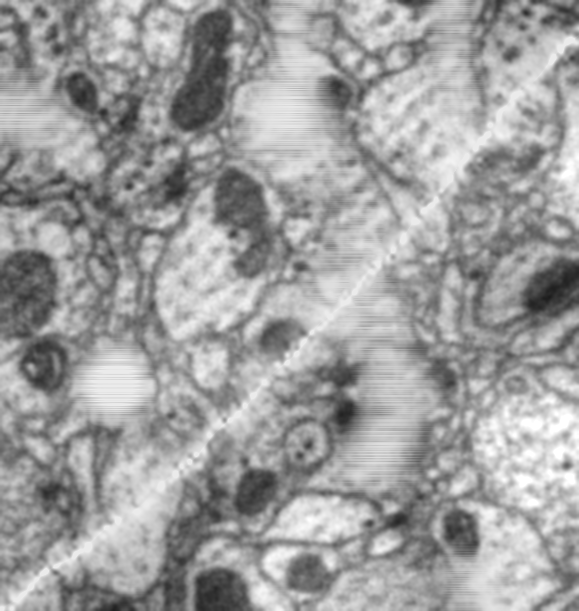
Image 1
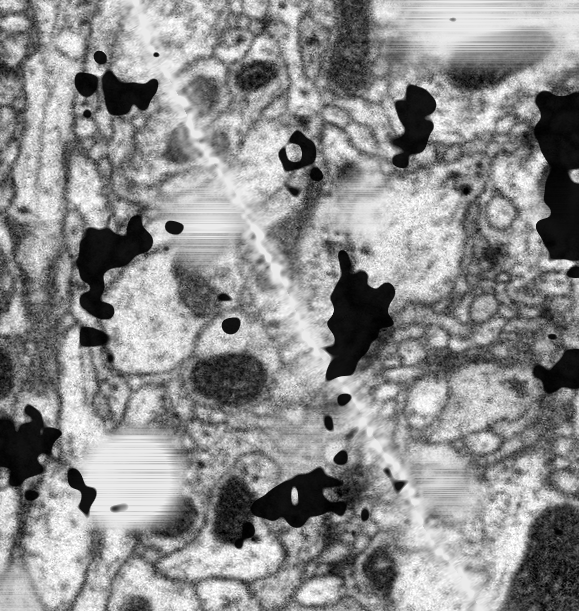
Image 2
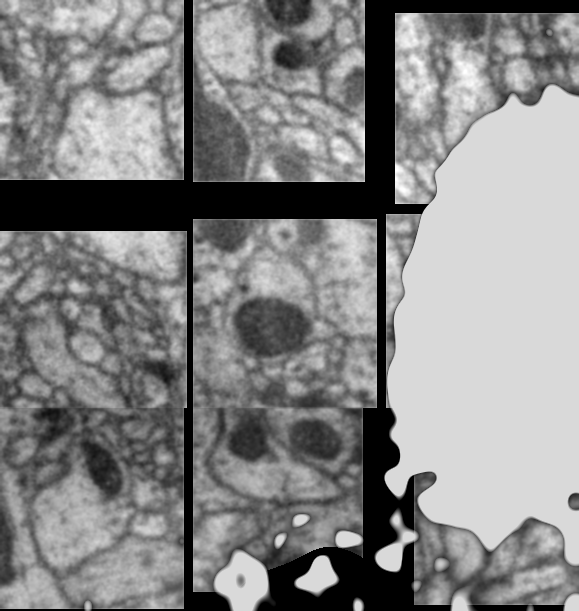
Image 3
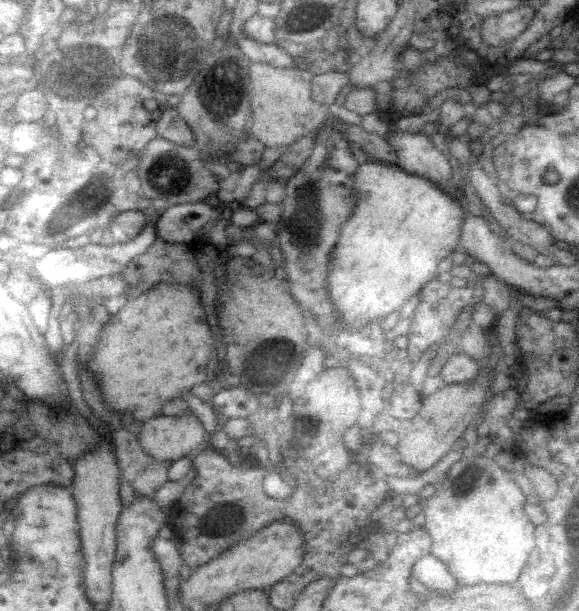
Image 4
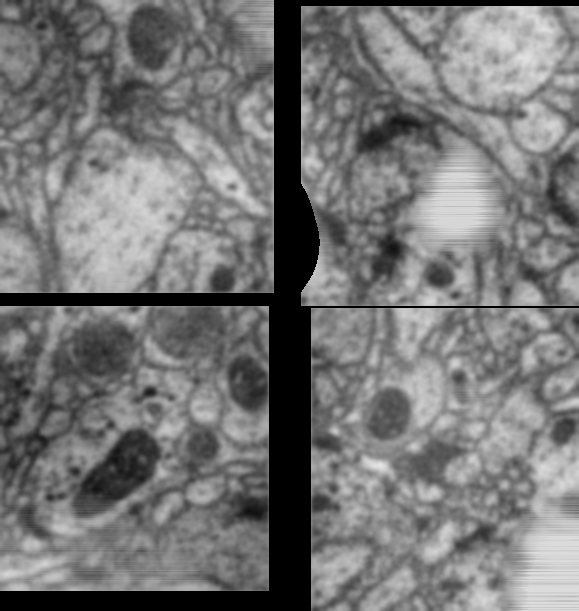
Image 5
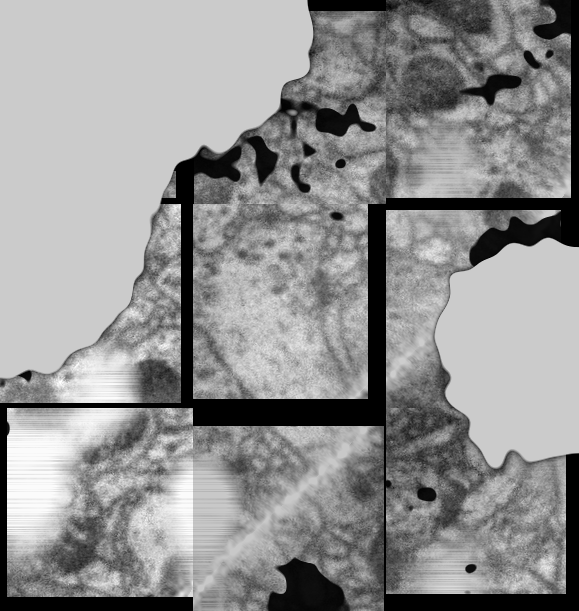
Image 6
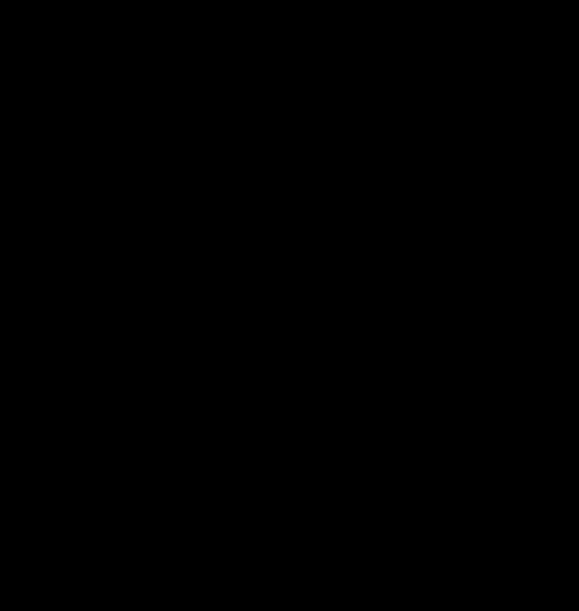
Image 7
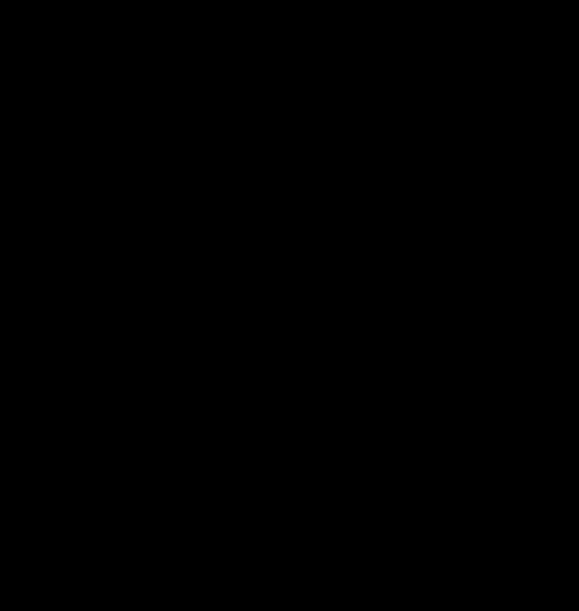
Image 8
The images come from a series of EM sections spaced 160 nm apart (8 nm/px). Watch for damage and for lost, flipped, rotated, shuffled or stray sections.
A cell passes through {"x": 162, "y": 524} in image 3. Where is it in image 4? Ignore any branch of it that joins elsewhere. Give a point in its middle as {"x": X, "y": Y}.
{"x": 436, "y": 577}

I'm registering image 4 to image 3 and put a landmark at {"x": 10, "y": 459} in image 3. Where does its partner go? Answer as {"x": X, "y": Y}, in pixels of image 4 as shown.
{"x": 548, "y": 488}

